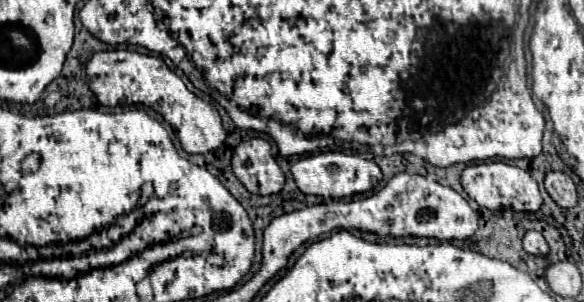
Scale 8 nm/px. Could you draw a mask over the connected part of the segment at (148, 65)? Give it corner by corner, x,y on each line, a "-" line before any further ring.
130,50
96,52
86,64
86,76
90,90
104,106
120,106
124,100
126,104
144,104
156,110
176,130
180,146
188,154
212,152
224,144
226,132
218,110
192,94
162,58

